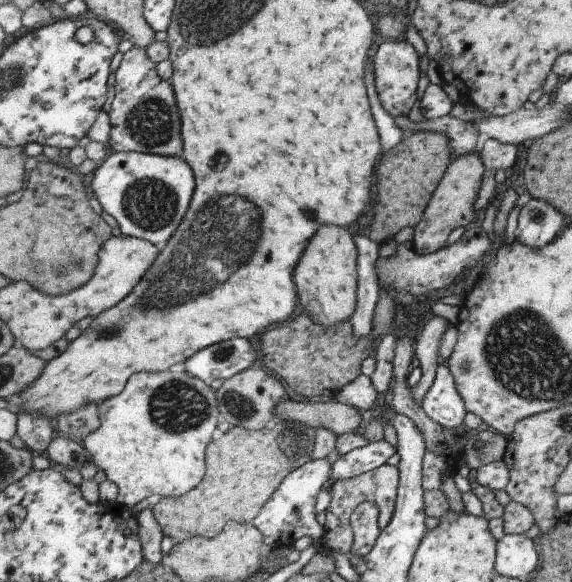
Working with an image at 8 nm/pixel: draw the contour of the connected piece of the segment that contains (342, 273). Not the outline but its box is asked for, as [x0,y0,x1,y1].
[296,224,360,328]

